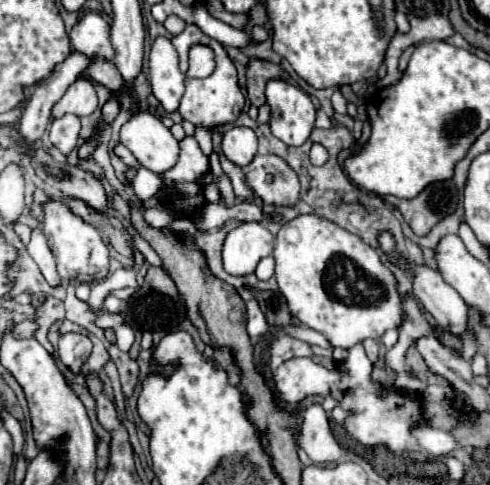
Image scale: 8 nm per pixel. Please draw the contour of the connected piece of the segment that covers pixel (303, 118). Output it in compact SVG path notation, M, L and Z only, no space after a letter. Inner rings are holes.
M287 81L267 83L267 103L271 107L269 127L287 145L303 145L315 129L317 109L309 95Z

